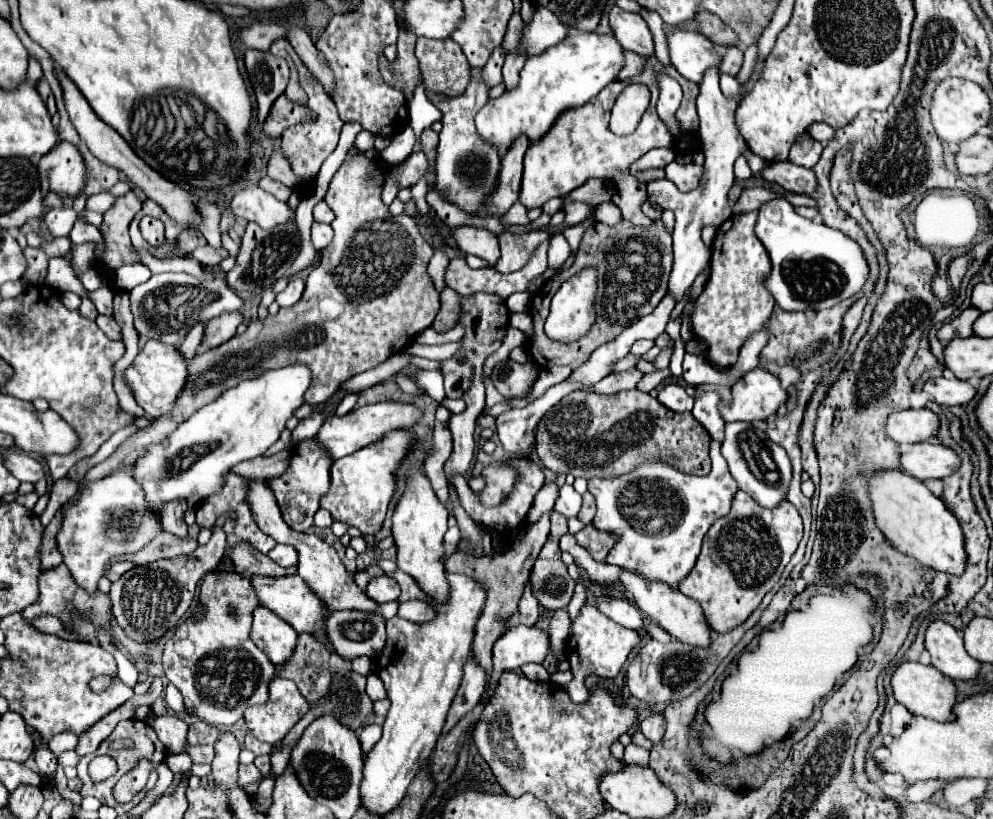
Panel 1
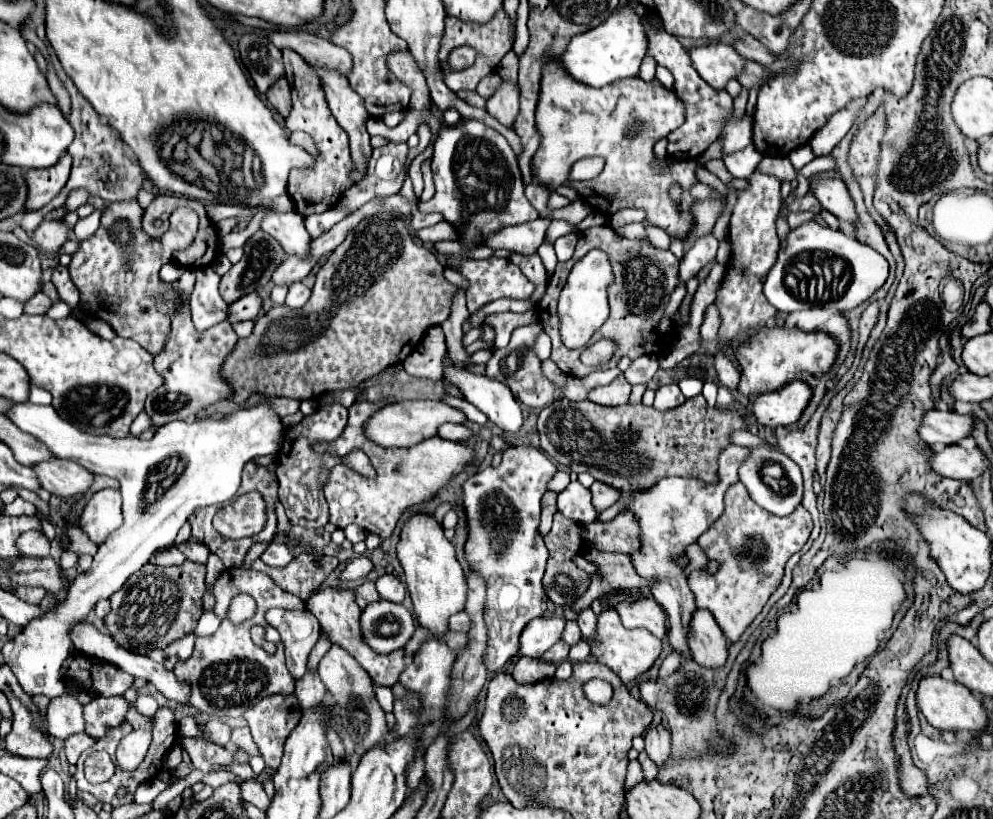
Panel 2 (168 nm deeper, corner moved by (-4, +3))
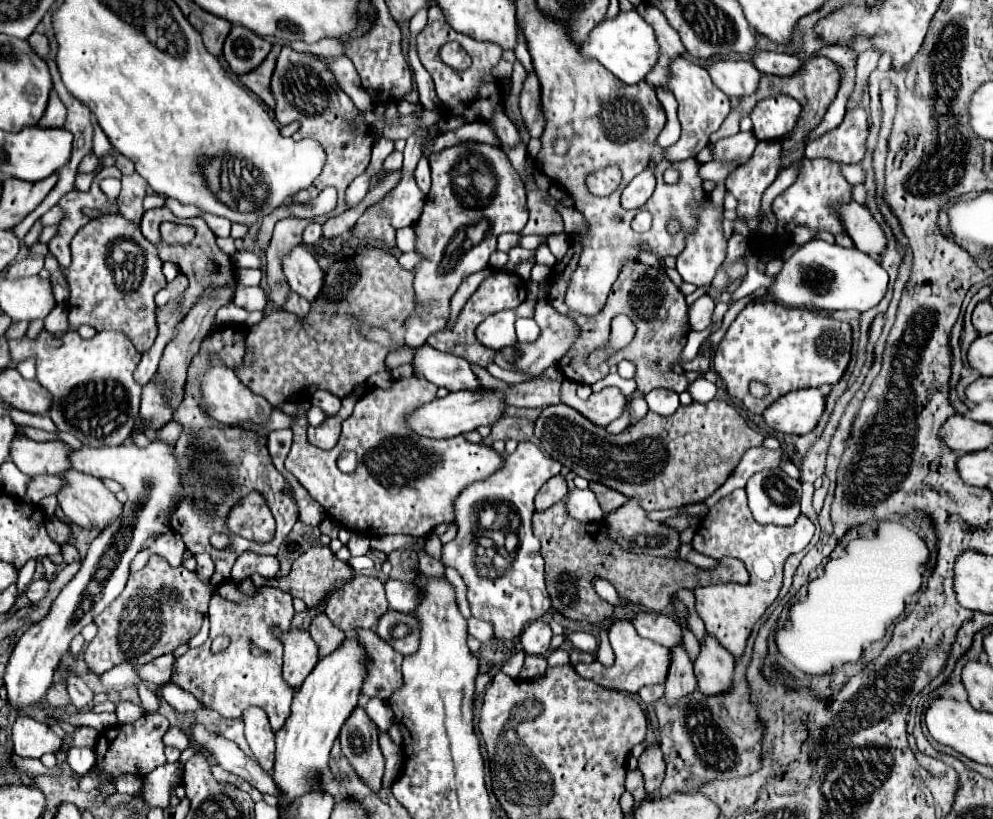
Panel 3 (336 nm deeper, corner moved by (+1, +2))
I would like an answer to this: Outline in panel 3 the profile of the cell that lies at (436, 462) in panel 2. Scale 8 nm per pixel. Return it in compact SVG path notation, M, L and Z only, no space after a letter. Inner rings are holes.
M413 373L407 379L393 381L391 389L371 389L367 391L355 405L355 411L351 417L343 421L343 431L337 441L337 445L329 451L319 449L307 441L307 419L305 413L309 409L309 403L305 403L299 413L295 415L293 423L293 447L285 461L287 471L291 471L299 483L311 493L311 497L327 511L327 515L343 525L349 531L361 533L365 537L383 537L391 533L405 533L413 537L423 537L425 533L433 531L439 523L451 523L453 521L453 501L461 489L471 485L473 481L481 481L495 473L501 467L503 457L497 455L491 447L483 443L469 443L463 437L451 437L451 439L425 439L417 437L415 433L409 433L405 429L405 417L413 409L417 409L423 403L429 403L435 399L437 385L427 381L423 375ZM343 449L351 449L357 453L361 463L357 465L357 471L353 475L341 473L335 465L339 453Z

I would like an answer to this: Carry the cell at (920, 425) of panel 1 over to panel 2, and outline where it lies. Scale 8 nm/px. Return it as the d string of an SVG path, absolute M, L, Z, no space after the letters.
M930 410L924 416L918 434L926 444L930 444L938 452L950 444L958 444L960 440L970 436L972 430L974 430L972 416L962 416L952 410L946 412Z

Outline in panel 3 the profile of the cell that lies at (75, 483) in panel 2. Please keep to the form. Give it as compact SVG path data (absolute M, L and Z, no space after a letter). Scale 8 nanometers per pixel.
M67 469L61 479L65 481L65 485L61 487L61 491L57 493L59 505L63 509L63 513L67 515L69 521L87 527L87 529L97 529L101 531L109 521L117 519L121 513L121 503L115 499L115 495L101 483L101 479L79 473L77 469Z

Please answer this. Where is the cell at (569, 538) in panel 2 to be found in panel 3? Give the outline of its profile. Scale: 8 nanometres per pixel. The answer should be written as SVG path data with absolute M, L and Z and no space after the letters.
M563 501L549 507L543 513L533 515L533 533L541 541L541 555L545 559L545 585L551 597L551 607L563 613L565 617L577 621L587 619L591 623L599 623L605 617L613 615L613 605L603 601L591 587L591 579L595 575L611 581L623 599L641 605L647 611L663 611L669 605L669 597L679 589L697 589L703 585L727 583L727 581L746 584L749 581L745 563L733 557L719 559L715 569L701 569L681 559L625 553L623 549L617 547L617 543L609 541L605 525L601 521L599 523L573 521L565 513Z

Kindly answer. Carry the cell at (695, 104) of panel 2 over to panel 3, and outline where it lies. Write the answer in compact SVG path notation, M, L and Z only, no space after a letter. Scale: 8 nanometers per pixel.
M673 57L669 61L669 81L667 81L669 89L673 91L677 103L679 103L679 123L681 123L681 137L675 145L665 149L665 159L667 161L683 161L683 159L691 159L695 157L707 143L709 143L709 135L713 131L717 131L721 127L721 123L725 121L725 117L729 115L729 97L725 93L721 93L717 87L713 87L709 73L685 59L685 57Z

